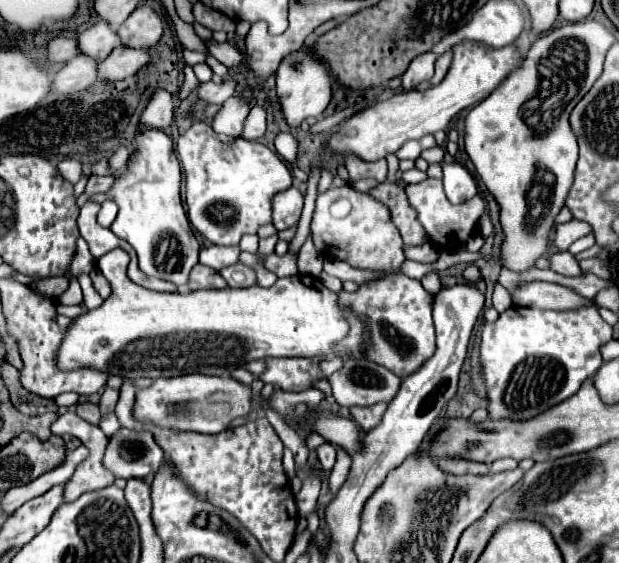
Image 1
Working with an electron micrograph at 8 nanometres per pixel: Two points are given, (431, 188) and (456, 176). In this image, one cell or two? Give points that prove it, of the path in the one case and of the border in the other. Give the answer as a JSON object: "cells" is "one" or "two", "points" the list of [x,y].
{"cells":"two","points":[[442,180],[447,199],[454,204],[464,203],[465,201],[468,201],[469,199],[475,197],[475,195],[478,195],[480,192]]}

